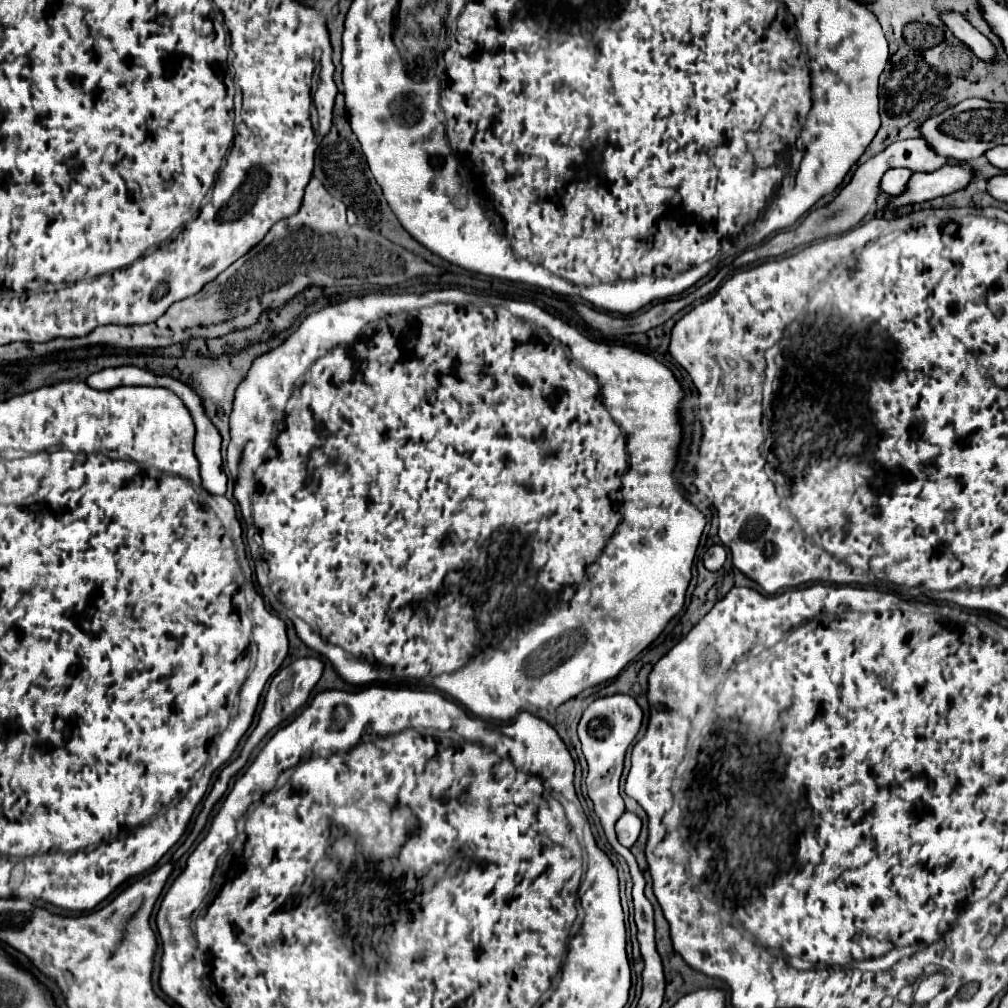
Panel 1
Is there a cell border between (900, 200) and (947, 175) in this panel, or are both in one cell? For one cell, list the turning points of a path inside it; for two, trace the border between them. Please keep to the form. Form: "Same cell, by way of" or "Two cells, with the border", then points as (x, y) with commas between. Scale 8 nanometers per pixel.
Same cell, by way of (921, 183)

